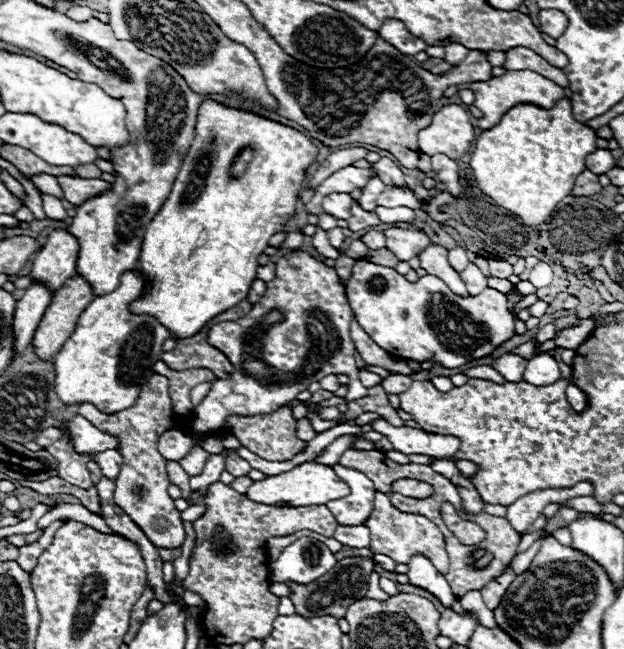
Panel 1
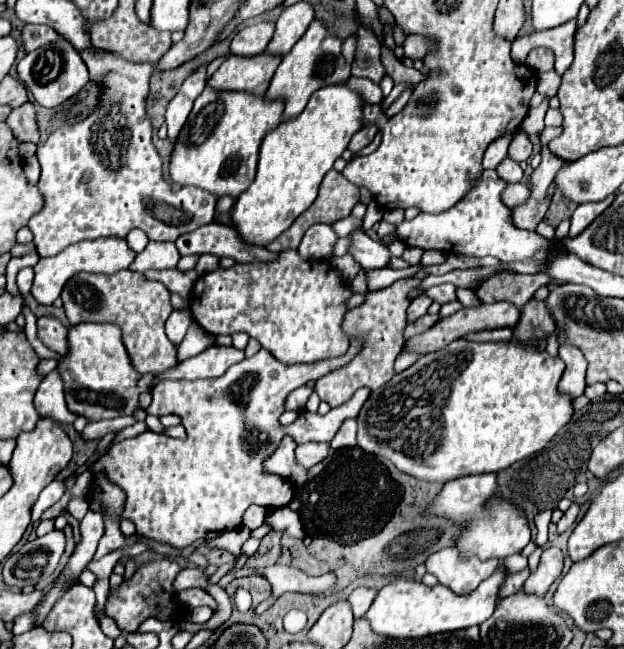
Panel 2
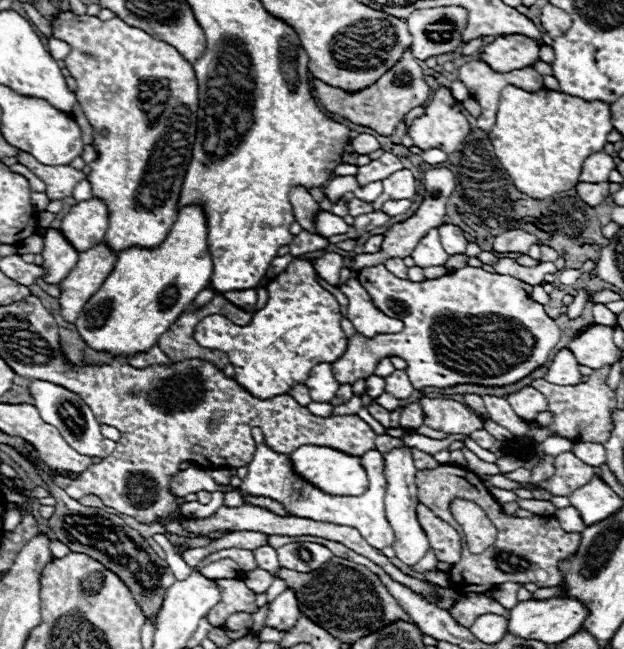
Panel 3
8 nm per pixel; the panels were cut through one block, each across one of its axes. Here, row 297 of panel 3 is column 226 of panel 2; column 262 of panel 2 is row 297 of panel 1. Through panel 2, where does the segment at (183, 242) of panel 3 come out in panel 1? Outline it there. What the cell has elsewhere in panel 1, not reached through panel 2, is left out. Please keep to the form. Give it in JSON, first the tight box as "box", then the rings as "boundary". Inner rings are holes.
{"box":[52,270,168,414],"boundary":[[[136,270],[126,272],[114,292],[96,296],[80,314],[74,334],[52,358],[56,372],[54,392],[64,404],[90,402],[100,408],[100,412],[112,414],[136,402],[142,384],[154,374],[152,364],[160,360],[162,344],[168,338],[168,330],[154,318],[128,312],[128,304],[136,300],[136,296],[142,296],[142,290],[142,276]]]}

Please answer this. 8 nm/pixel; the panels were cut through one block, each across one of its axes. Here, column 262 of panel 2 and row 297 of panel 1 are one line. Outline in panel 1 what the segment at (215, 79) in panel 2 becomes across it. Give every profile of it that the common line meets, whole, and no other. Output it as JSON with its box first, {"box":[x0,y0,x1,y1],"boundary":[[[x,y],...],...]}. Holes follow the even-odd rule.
{"box":[32,276,94,360],"boundary":[[[72,276],[70,280],[66,280],[62,284],[62,288],[54,294],[50,306],[46,308],[46,314],[42,316],[40,320],[40,326],[36,328],[34,332],[34,340],[32,340],[32,346],[34,346],[34,354],[40,358],[40,360],[50,360],[54,354],[60,352],[60,348],[64,346],[64,342],[74,334],[74,328],[76,328],[76,322],[78,322],[78,316],[84,312],[84,308],[92,302],[94,294],[92,294],[92,288],[90,284],[80,278],[80,276]]]}

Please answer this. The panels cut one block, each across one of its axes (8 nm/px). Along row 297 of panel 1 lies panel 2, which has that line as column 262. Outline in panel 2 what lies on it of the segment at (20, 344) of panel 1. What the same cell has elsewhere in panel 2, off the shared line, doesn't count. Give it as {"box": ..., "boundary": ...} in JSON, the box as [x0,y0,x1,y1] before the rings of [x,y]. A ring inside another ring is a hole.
{"box":[230,22,274,56],"boundary":[[[262,22],[254,26],[240,28],[230,42],[230,52],[236,56],[258,56],[264,52],[266,44],[274,34],[274,22]]]}

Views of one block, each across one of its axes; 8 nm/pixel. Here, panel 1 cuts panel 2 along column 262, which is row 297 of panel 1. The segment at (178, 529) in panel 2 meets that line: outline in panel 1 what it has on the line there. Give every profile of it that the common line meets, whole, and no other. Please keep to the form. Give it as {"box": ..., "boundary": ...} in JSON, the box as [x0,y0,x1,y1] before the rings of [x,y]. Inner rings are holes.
{"box":[346,260,514,368],"boundary":[[[356,260],[352,274],[346,282],[346,288],[348,288],[348,298],[354,310],[354,318],[364,328],[364,332],[380,348],[400,358],[408,358],[414,362],[432,360],[432,362],[442,364],[444,368],[458,368],[462,364],[468,364],[470,360],[488,356],[494,348],[498,348],[502,342],[514,336],[514,318],[508,312],[506,296],[494,288],[486,288],[478,296],[460,298],[436,276],[426,274],[418,278],[416,282],[408,282],[394,268],[380,266],[368,260]]]}

